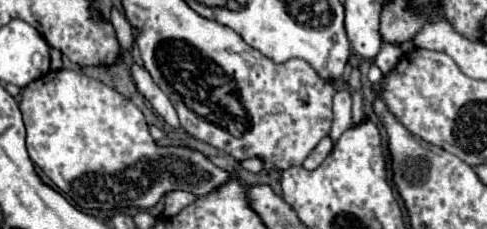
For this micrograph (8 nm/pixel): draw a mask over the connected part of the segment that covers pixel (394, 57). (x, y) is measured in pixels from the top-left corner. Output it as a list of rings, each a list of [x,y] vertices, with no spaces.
[[[384,43],[384,45],[380,47],[380,53],[374,57],[374,63],[376,63],[376,65],[396,65],[400,57],[402,57],[402,49],[400,49],[398,45]]]

